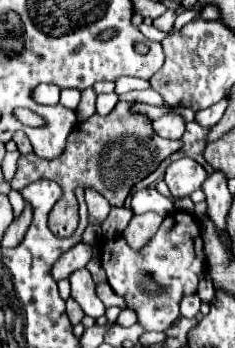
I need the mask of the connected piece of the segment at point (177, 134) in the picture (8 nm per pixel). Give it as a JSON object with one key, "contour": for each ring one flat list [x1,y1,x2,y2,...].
{"contour":[[167,113,153,121,153,129,157,135,167,139,181,139,185,133,185,119,177,113]]}

